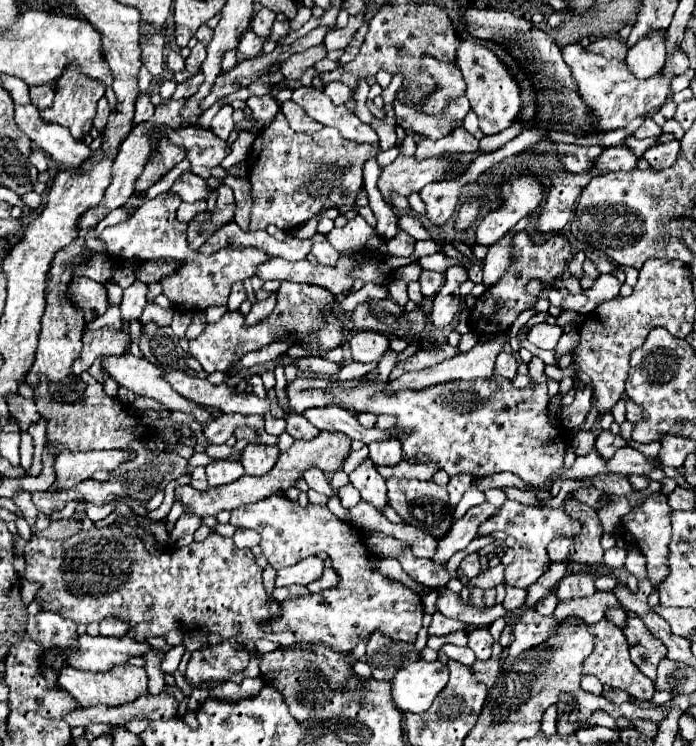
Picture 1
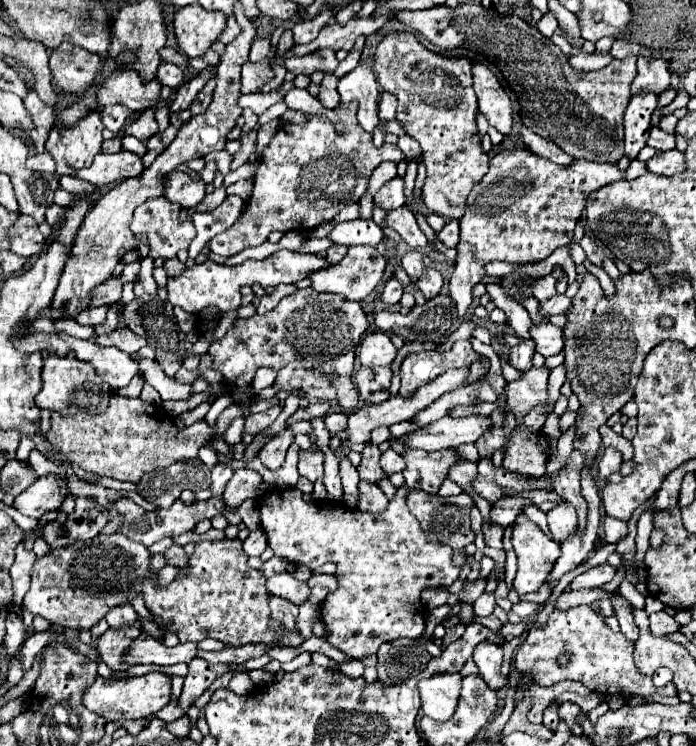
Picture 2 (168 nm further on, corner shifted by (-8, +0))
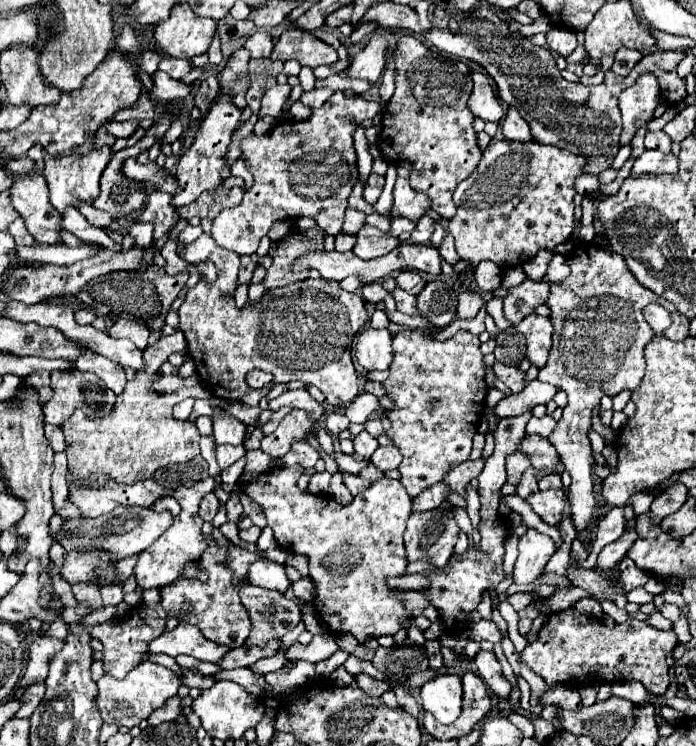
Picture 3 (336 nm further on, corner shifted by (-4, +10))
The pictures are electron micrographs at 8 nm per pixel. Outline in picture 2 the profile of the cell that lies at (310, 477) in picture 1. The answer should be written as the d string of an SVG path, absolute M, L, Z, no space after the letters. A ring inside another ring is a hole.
M299 450L299 474L315 482L323 474L323 454L319 450Z

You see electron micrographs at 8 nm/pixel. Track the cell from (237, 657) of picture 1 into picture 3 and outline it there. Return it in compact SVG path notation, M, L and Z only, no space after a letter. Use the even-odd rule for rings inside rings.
M279 638L269 642L265 648L249 648L249 646L239 646L239 648L231 648L227 652L227 656L223 656L217 666L219 668L247 668L251 664L255 664L257 660L265 658L265 656L275 656L279 650Z

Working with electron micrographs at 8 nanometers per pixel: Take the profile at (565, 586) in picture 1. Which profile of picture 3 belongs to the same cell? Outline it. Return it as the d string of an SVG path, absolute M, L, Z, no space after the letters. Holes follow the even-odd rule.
M629 522L629 528L623 532L623 536L611 544L607 544L601 552L599 552L599 558L597 558L597 564L595 564L595 570L601 570L601 572L607 572L611 570L617 562L621 562L627 554L627 550L631 548L631 544L637 540L637 534L635 534L635 522Z

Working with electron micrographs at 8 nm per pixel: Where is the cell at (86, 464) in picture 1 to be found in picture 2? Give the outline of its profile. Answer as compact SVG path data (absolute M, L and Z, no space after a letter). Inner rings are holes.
M45 476L37 478L35 484L31 484L25 492L21 492L13 508L17 508L21 514L39 520L45 512L59 510L63 504L63 496L59 494L59 478L55 476Z

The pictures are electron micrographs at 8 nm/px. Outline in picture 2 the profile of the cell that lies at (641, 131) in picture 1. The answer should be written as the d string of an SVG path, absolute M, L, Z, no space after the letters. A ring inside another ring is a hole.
M651 128L651 136L647 146L655 148L657 152L665 152L675 148L675 134L665 134L661 128Z

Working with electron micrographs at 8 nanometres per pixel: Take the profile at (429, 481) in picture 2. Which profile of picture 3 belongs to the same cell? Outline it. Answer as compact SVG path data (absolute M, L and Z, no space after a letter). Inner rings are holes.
M403 330L393 336L395 356L389 366L391 374L383 382L387 396L395 402L389 414L393 426L387 436L403 454L399 472L411 498L443 480L453 466L469 460L471 438L477 432L487 396L479 346L479 338L467 330L459 330L445 342L431 340L421 330ZM429 400L437 400L433 410L427 408Z

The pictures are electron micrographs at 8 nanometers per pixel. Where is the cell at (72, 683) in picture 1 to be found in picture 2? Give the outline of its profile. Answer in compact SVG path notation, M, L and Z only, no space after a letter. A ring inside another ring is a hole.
M149 672L145 676L129 678L129 680L113 680L113 678L99 676L83 696L83 704L91 712L107 718L109 722L147 718L147 716L159 712L163 706L167 706L169 700L171 700L171 678L161 672Z

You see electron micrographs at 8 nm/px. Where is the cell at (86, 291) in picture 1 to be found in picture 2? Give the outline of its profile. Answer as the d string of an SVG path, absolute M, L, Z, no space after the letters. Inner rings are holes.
M99 306L99 308L89 308L89 310L83 310L79 316L77 316L77 324L81 326L97 326L105 320L105 314L107 314L107 306Z

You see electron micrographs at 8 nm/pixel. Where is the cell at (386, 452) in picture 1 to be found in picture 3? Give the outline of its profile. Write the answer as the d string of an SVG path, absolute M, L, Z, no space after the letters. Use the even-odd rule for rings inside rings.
M379 446L371 456L371 464L375 464L381 472L387 472L401 464L401 452L395 446Z

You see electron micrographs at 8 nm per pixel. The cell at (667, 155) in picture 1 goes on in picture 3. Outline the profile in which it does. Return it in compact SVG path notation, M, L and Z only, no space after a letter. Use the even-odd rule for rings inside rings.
M645 150L633 164L635 174L675 174L679 170L679 158L675 154L663 154L661 150Z

